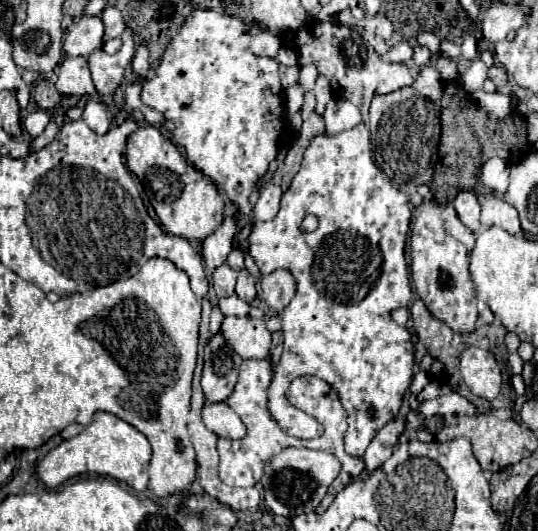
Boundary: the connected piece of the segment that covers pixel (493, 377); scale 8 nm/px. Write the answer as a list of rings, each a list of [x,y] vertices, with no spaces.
[[[465,349],[459,357],[459,373],[475,397],[495,399],[501,385],[501,371],[495,357],[485,349]]]

